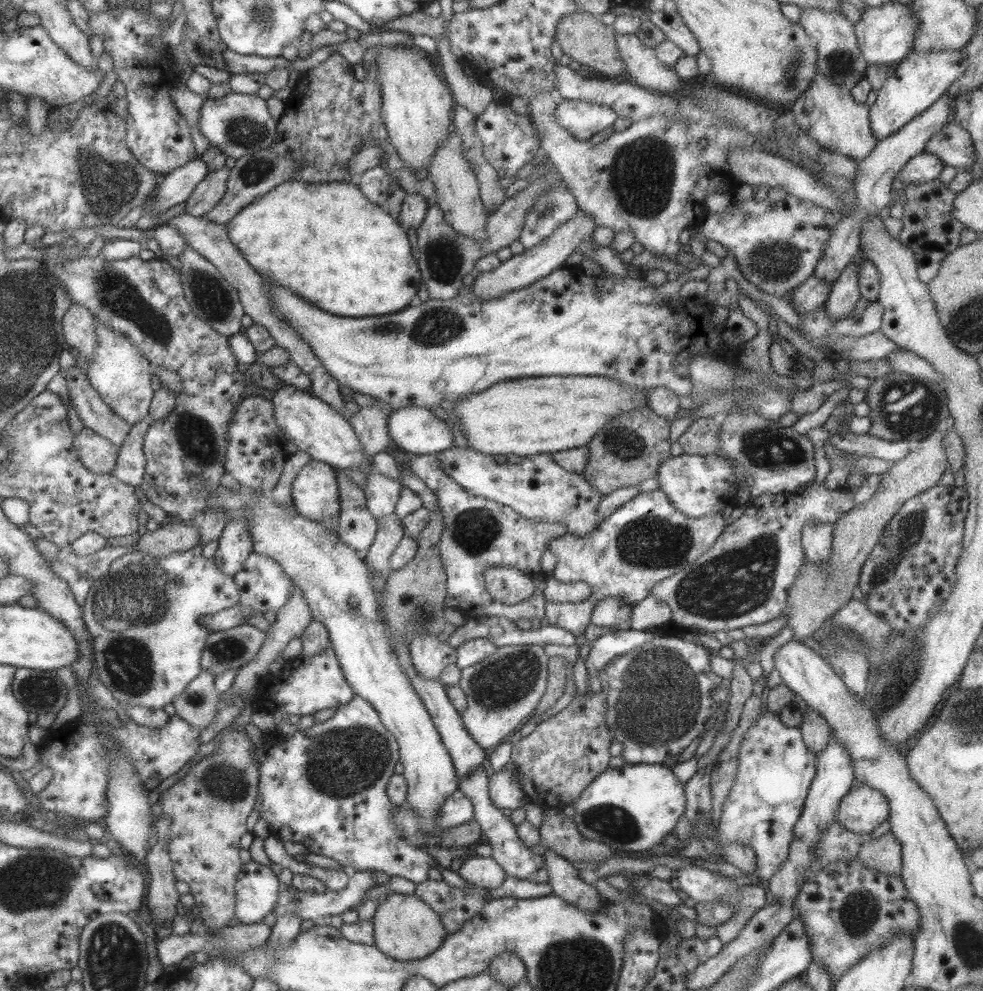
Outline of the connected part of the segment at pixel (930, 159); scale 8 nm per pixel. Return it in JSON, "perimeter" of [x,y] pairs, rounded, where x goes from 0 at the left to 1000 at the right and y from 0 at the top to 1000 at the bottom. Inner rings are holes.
{"perimeter":[[[940,152],[929,159],[926,159],[917,172],[913,174],[911,180],[917,185],[940,185],[944,182],[953,180],[959,165],[949,155],[941,154]]]}

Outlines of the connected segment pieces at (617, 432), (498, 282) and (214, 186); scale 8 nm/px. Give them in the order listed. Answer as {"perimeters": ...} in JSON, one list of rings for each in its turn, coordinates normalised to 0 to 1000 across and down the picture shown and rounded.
{"perimeters":[[[[658,409],[648,410],[642,417],[632,417],[619,424],[596,448],[598,461],[590,476],[595,485],[615,502],[628,492],[647,490],[663,483],[673,464],[680,463],[682,426],[666,418]]],[[[588,212],[583,220],[576,222],[575,226],[566,230],[548,246],[537,251],[533,250],[528,256],[520,257],[517,262],[509,264],[506,270],[484,276],[481,290],[477,296],[480,296],[480,300],[484,301],[484,303],[503,303],[515,295],[536,291],[542,285],[563,274],[563,272],[573,270],[575,260],[584,253],[587,245],[601,237],[605,229],[604,224],[599,222],[599,219],[595,218],[594,214]]],[[[229,168],[223,172],[213,173],[187,202],[186,214],[204,219],[213,214],[227,198],[233,174]]]]}

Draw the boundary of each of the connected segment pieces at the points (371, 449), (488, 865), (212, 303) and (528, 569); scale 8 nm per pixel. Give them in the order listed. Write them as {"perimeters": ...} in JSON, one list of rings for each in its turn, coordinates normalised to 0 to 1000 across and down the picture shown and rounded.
{"perimeters":[[[[384,403],[378,410],[365,411],[364,415],[353,421],[360,437],[368,450],[368,455],[377,461],[394,454],[396,446],[393,424],[395,416],[399,416],[396,407]]],[[[477,863],[469,870],[465,882],[477,893],[502,898],[512,892],[515,883],[499,866]]],[[[189,248],[181,258],[184,265],[182,283],[188,303],[199,320],[208,323],[217,333],[230,340],[241,337],[246,333],[245,319],[248,315],[239,290],[235,290],[225,275],[205,256]]],[[[417,458],[417,461],[414,470],[419,478],[428,483],[432,490],[435,490],[440,496],[445,512],[449,515],[449,522],[451,522],[451,537],[449,537],[446,555],[447,565],[454,579],[454,612],[465,614],[473,626],[499,622],[513,623],[522,629],[526,626],[549,627],[552,624],[552,618],[550,618],[550,624],[526,624],[528,618],[522,618],[526,612],[514,612],[511,607],[502,604],[495,597],[492,577],[498,572],[519,572],[540,581],[550,579],[549,562],[556,555],[556,547],[576,539],[577,533],[569,528],[558,529],[534,524],[532,521],[526,520],[526,517],[523,517],[520,513],[494,505],[489,501],[476,498],[446,471],[447,467],[443,459]]]]}

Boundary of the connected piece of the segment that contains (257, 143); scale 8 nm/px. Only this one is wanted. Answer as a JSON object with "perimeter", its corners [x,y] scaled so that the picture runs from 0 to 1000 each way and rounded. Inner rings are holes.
{"perimeter":[[[235,92],[225,99],[209,98],[199,121],[201,132],[213,146],[225,151],[231,158],[242,160],[249,155],[273,149],[281,138],[281,123],[263,96],[252,96]]]}

